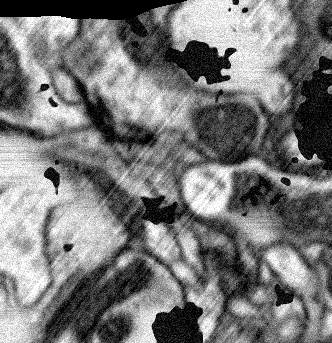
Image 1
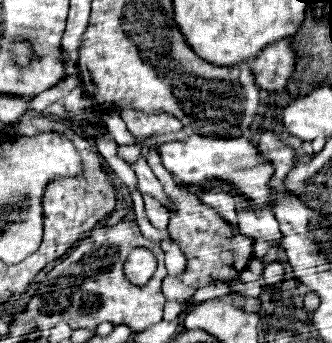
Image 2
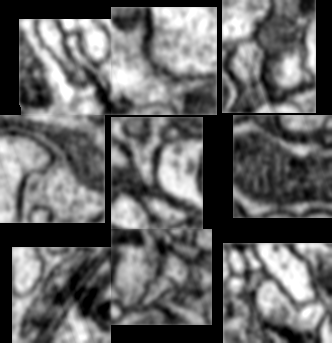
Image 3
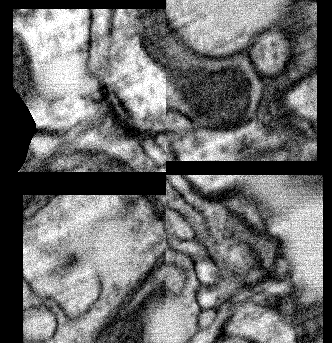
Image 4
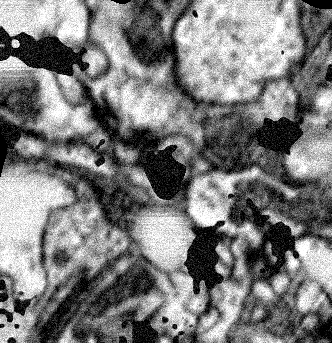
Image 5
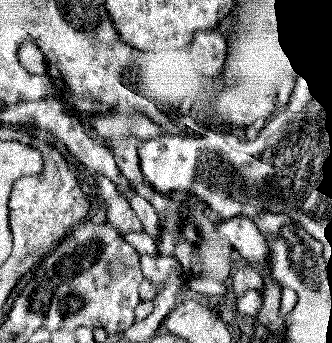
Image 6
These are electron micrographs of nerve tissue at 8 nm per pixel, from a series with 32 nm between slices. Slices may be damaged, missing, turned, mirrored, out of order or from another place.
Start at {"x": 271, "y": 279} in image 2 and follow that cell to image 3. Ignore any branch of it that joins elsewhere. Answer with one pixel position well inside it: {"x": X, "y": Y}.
{"x": 274, "y": 306}

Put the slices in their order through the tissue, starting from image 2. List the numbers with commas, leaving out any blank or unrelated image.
2, 4, 6, 1, 5, 3

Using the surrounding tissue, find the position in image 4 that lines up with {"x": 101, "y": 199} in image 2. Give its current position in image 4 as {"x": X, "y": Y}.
{"x": 156, "y": 238}

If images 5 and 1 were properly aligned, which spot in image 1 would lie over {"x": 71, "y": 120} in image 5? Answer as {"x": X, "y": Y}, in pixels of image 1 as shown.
{"x": 66, "y": 118}

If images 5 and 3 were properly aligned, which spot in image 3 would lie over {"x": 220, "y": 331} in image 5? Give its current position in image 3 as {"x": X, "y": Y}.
{"x": 169, "y": 300}

